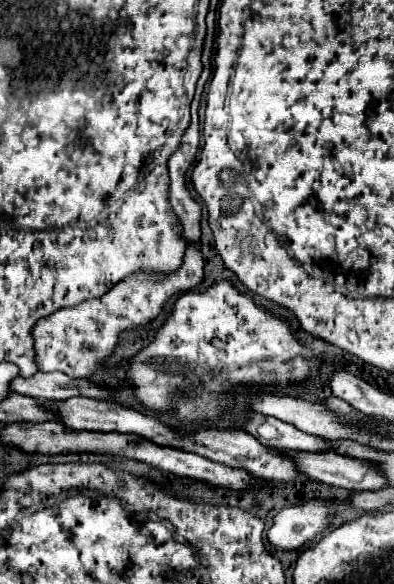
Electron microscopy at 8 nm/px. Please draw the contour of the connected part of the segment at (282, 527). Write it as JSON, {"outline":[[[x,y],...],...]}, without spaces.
{"outline":[[[310,500],[300,506],[290,506],[276,514],[274,524],[268,530],[268,540],[276,548],[298,550],[310,538],[324,532],[330,520],[332,512],[326,502]]]}

